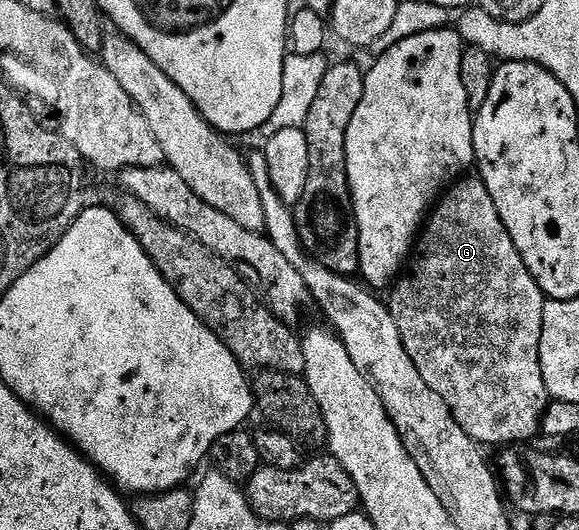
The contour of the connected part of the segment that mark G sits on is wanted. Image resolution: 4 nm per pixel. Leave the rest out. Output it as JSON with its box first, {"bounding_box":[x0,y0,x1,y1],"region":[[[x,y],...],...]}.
{"bounding_box":[389,176,549,448],"region":[[[464,176],[438,199],[413,254],[389,290],[389,309],[397,320],[397,332],[401,332],[409,360],[417,364],[425,384],[449,404],[453,420],[473,441],[498,448],[530,443],[527,441],[540,433],[540,418],[549,403],[539,363],[545,295],[525,268],[525,260],[521,260],[521,252],[517,252],[517,244],[513,244],[482,178]]]}

